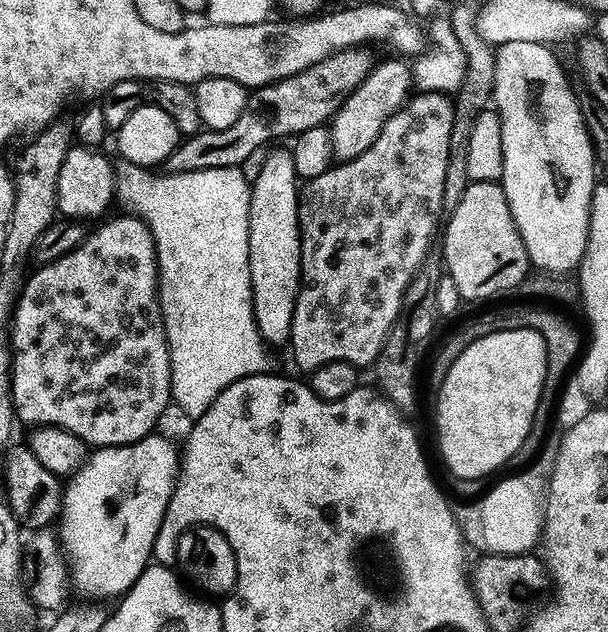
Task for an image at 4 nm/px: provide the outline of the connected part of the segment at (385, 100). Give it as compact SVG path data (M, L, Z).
M403 59L384 60L375 65L366 79L349 96L344 97L330 121L332 155L337 161L358 158L378 138L382 126L409 99L413 91L412 70Z

